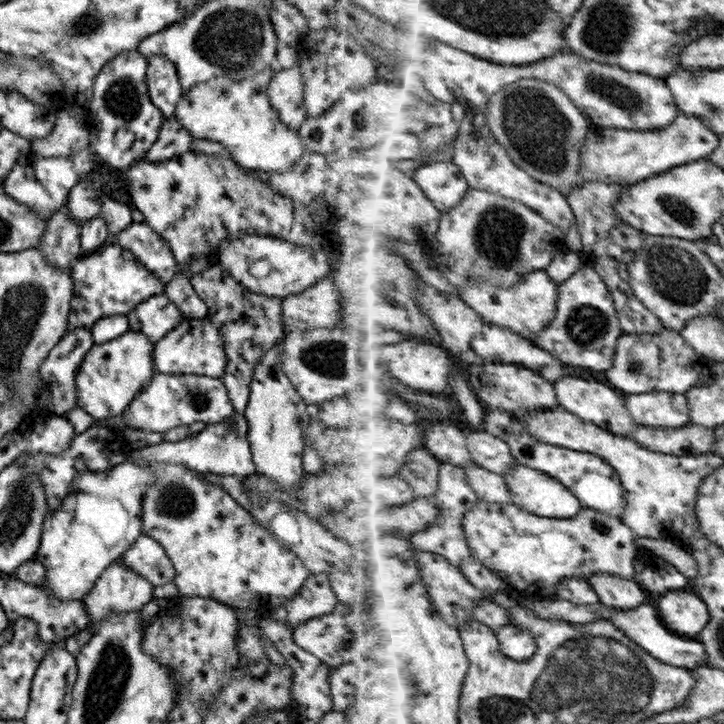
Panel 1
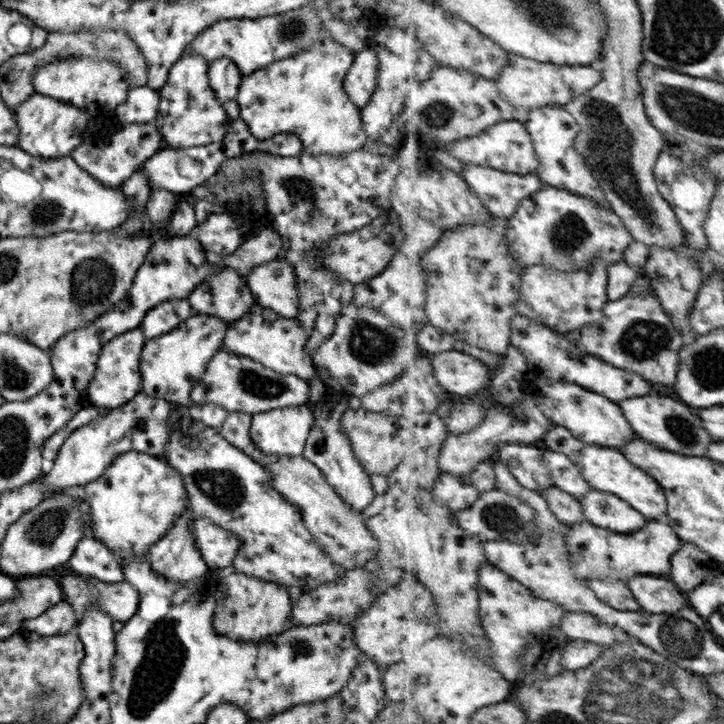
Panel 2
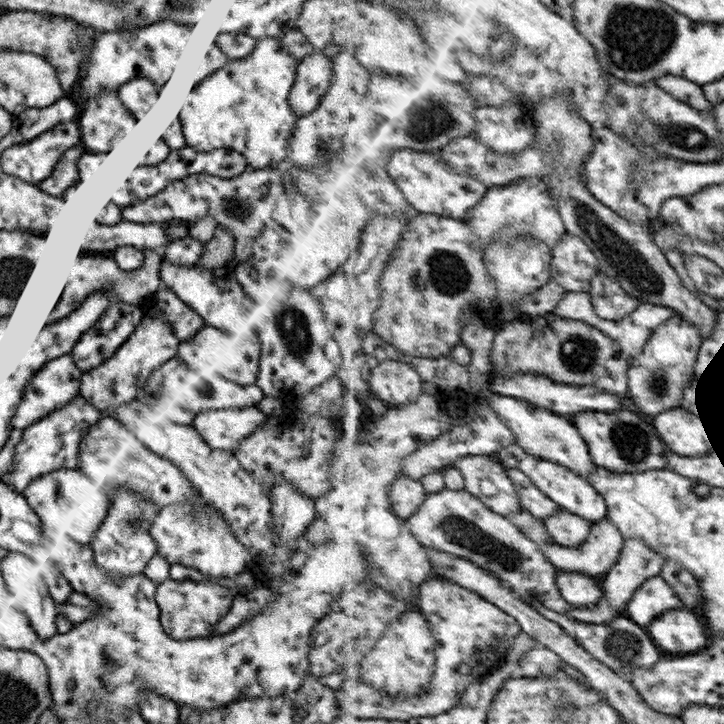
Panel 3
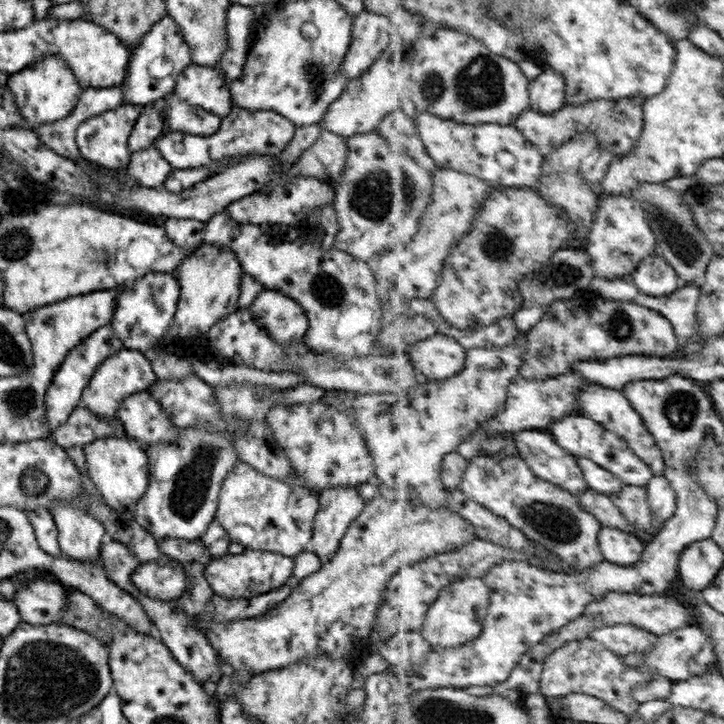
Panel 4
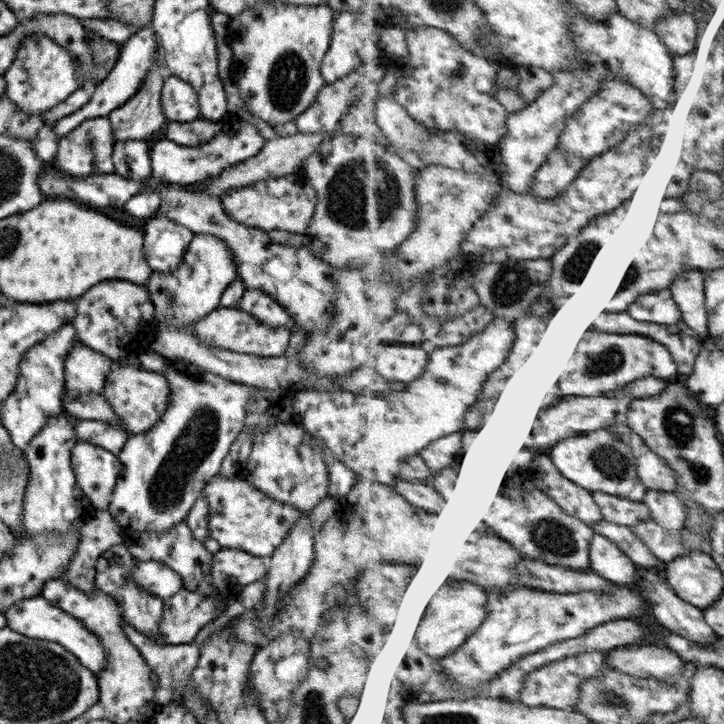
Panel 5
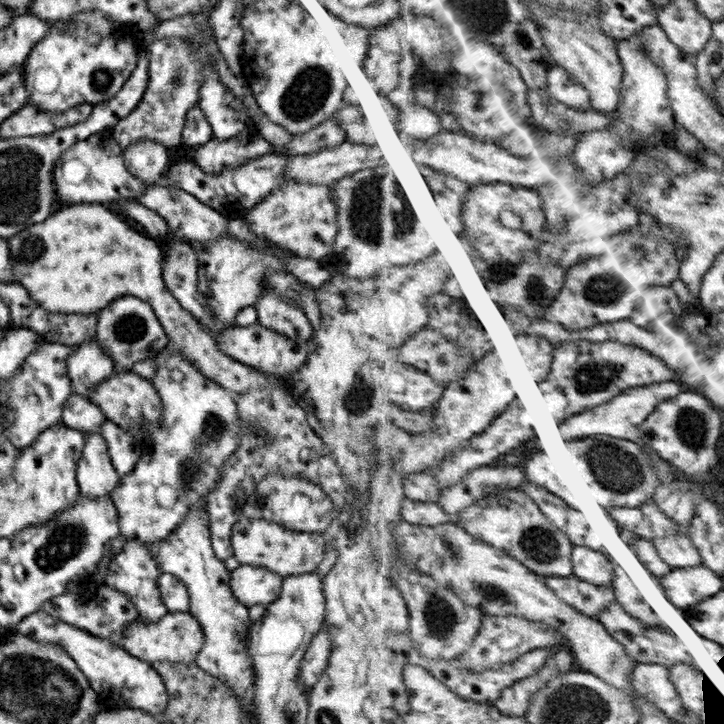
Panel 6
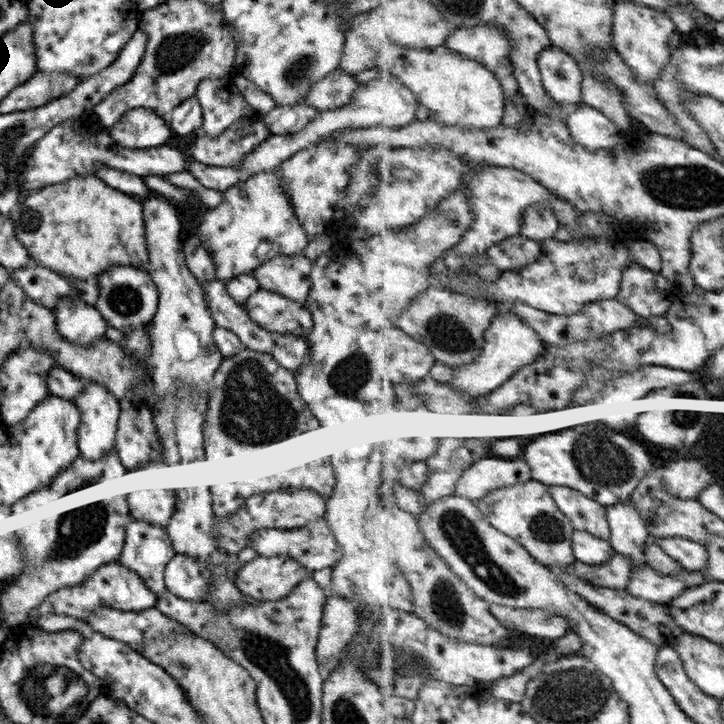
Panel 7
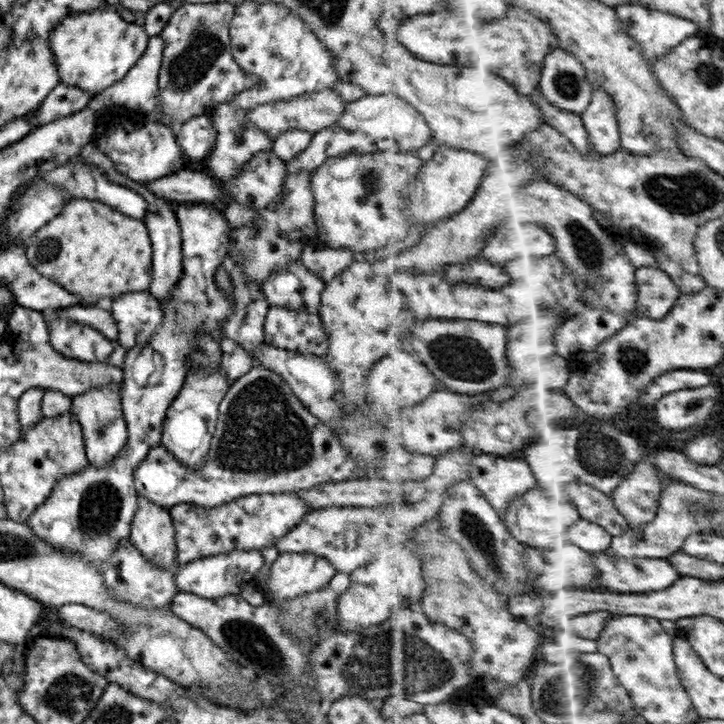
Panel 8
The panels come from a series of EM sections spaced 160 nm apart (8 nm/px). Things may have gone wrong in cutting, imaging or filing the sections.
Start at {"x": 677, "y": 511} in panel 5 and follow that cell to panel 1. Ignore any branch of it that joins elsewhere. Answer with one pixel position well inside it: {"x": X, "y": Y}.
{"x": 534, "y": 553}

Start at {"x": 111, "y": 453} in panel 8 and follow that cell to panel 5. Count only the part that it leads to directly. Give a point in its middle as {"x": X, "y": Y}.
{"x": 94, "y": 469}

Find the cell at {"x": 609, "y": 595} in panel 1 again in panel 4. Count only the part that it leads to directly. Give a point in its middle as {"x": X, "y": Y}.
{"x": 623, "y": 548}

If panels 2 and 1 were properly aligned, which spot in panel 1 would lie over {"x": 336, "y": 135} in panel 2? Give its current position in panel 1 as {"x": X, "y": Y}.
{"x": 271, "y": 142}

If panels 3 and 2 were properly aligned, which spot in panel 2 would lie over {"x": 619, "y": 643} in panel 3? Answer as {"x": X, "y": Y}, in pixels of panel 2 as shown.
{"x": 679, "y": 633}

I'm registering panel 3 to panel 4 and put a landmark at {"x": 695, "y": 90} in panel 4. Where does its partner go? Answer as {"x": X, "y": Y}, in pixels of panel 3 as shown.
{"x": 654, "y": 122}

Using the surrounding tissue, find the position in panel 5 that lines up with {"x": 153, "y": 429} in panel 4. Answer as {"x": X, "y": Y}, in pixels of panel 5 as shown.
{"x": 130, "y": 435}

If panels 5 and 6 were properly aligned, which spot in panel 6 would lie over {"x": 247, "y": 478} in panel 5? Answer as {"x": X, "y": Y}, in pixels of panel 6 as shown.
{"x": 259, "y": 497}

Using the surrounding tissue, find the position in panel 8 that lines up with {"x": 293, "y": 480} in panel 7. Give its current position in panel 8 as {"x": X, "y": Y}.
{"x": 301, "y": 480}

